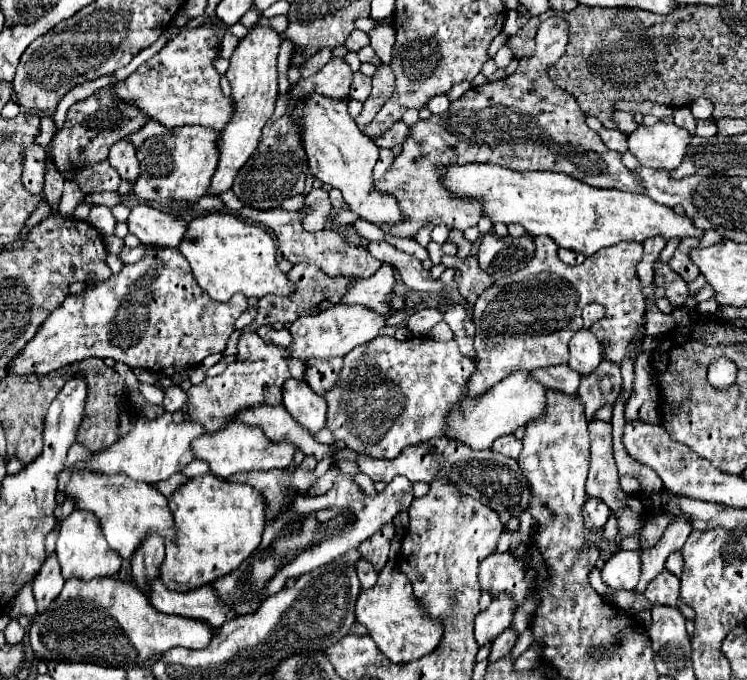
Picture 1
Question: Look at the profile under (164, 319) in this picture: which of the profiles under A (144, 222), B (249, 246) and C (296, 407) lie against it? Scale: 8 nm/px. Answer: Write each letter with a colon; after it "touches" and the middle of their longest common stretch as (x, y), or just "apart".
A: touches (164, 246)
B: touches (202, 287)
C: apart

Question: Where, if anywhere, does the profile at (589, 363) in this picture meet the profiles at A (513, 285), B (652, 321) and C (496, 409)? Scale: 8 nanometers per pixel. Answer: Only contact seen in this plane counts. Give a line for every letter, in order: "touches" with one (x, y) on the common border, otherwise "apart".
A: touches (598, 341)
B: apart
C: apart

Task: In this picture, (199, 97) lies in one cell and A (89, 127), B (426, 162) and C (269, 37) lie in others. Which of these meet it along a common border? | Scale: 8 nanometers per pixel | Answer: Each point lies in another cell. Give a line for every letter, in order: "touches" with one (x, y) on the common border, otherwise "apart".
A: touches (126, 103)
B: apart
C: touches (230, 115)

